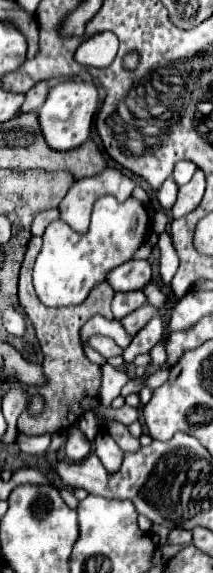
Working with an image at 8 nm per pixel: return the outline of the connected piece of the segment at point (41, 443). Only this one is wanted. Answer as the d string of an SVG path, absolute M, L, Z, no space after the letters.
M19 434L17 436L17 446L27 452L27 454L43 454L47 452L51 444L51 436L27 436L27 434Z

